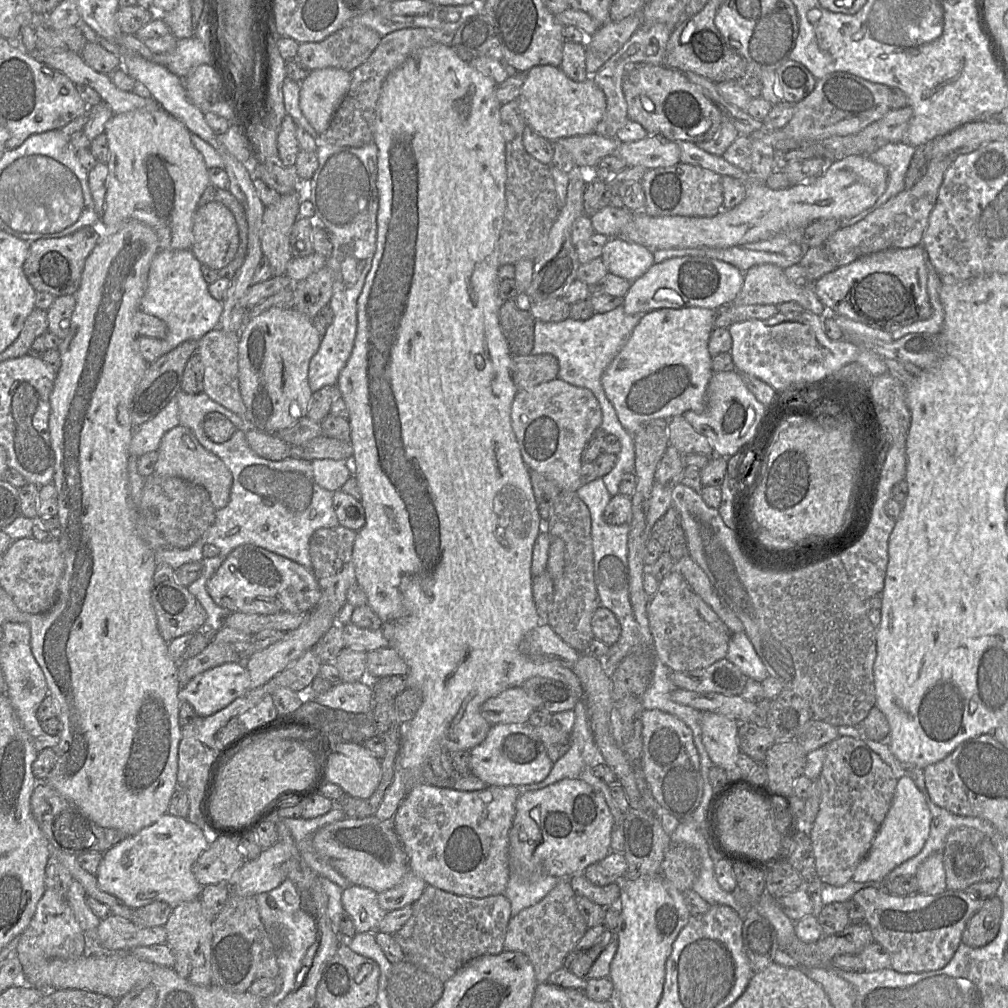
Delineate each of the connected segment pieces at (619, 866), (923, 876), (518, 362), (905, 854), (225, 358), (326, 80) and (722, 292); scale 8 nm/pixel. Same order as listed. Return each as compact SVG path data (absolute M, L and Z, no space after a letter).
M610 852L601 861L588 866L582 874L592 884L606 886L622 881L627 868L627 861L622 853Z
M936 852L927 857L915 874L918 892L925 895L937 895L946 890L946 876L943 855Z
M551 354L512 355L514 381L518 390L526 390L538 384L554 380L558 376L558 360Z
M909 777L897 779L891 806L878 829L866 857L857 866L852 880L859 883L884 881L898 865L917 855L930 831L931 813L923 794Z
M215 328L199 340L197 352L204 367L204 393L244 419L246 408L241 397L238 376L239 338L239 333L225 332L220 328Z
M337 68L312 70L300 83L299 106L317 134L324 133L349 91L351 72Z
M702 256L673 257L654 263L641 277L634 280L624 296L623 307L627 314L648 313L662 308L699 307L714 310L730 305L738 295L744 281L744 272L724 261Z

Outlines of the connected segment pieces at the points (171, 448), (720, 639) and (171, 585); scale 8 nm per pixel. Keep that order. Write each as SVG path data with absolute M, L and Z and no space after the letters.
M177 425L164 434L158 449L158 460L153 474L179 477L203 486L208 491L216 510L225 507L229 502L232 486L232 474L229 468L218 456L206 450L186 426Z
M674 569L660 581L657 592L647 604L655 654L662 663L675 672L706 668L725 658L731 635L729 632L717 630L701 617L685 600L686 588L690 588L687 581Z
M157 563L153 576L151 602L154 607L158 629L166 642L186 633L196 633L204 629L206 611L192 595L186 586L180 584L175 578L175 569L166 563Z

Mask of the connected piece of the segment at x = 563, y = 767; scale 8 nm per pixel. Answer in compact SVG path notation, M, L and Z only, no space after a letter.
M580 700L575 708L575 723L570 733L570 748L554 764L549 775L537 784L516 786L520 795L542 789L563 779L579 779L584 770L604 763L590 728L587 707Z

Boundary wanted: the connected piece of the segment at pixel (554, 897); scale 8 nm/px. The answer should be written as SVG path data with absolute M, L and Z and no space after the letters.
M569 879L559 883L537 904L523 909L509 920L504 951L518 951L531 961L538 983L546 983L549 976L563 967L566 956L588 930L581 915Z

